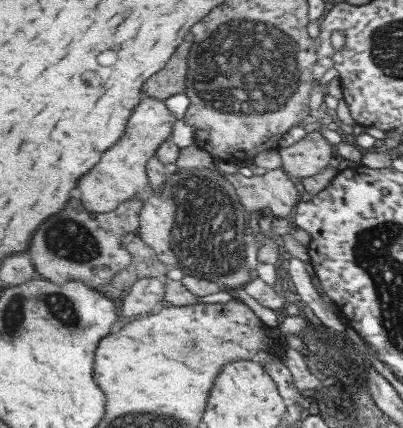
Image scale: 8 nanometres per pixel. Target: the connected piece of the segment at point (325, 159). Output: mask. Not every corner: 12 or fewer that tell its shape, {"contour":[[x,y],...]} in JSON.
{"contour":[[320,126],[278,152],[294,179],[312,177],[335,163]]}

